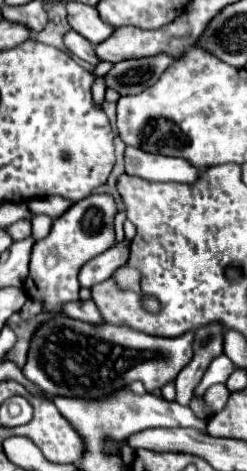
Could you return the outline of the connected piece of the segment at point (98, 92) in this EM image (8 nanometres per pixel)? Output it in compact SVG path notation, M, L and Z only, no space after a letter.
M97 77L94 83L92 86L93 99L96 105L101 106L106 92L105 77Z

